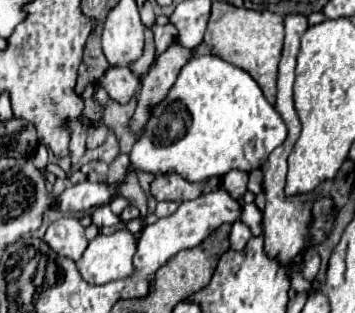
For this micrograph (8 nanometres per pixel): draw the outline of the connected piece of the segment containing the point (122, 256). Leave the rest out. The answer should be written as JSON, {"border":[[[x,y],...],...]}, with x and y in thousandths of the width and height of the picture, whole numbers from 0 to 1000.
{"border":[[[332,735],[310,754],[276,748],[214,837],[225,882],[248,907],[299,907],[315,895],[361,888],[377,875],[372,818],[383,805],[383,767],[372,741]]]}

